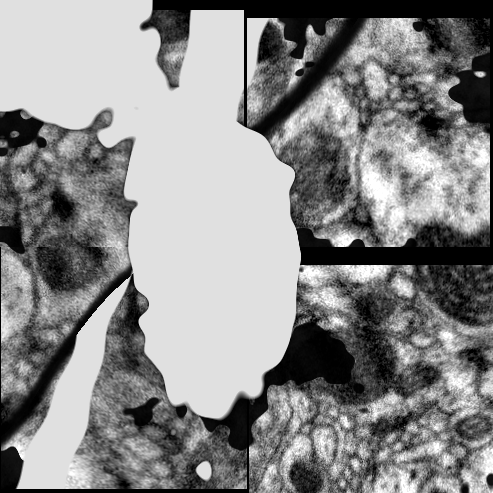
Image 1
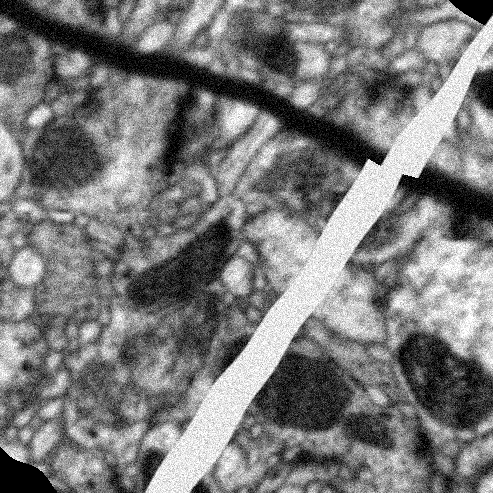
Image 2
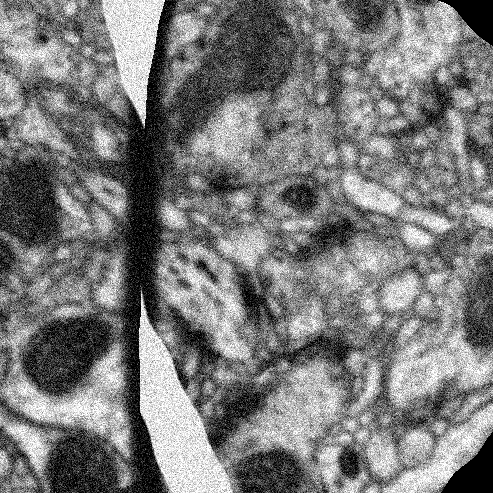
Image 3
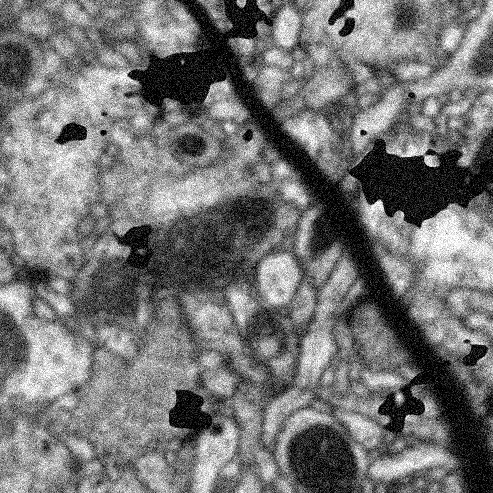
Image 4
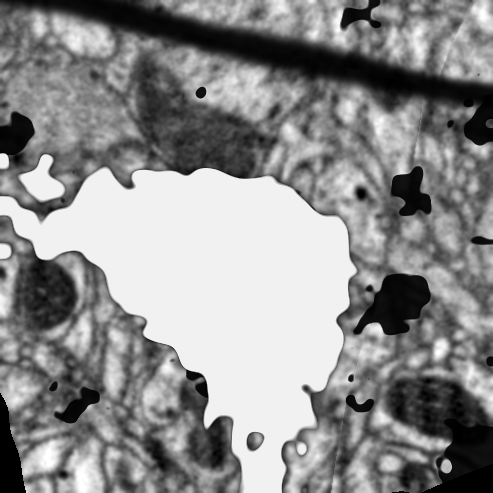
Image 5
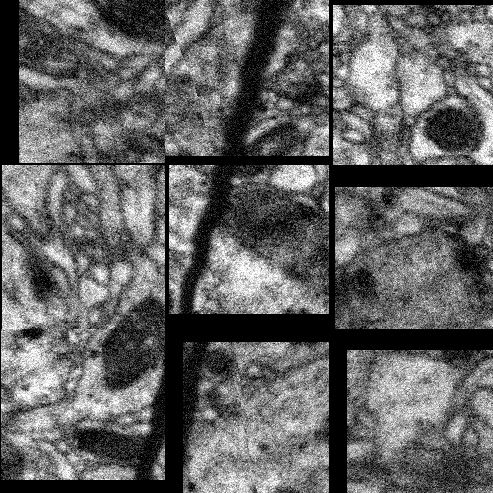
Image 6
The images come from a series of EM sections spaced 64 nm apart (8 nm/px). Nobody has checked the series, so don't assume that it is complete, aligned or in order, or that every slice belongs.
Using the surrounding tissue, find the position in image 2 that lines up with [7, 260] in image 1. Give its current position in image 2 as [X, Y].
[1, 136]

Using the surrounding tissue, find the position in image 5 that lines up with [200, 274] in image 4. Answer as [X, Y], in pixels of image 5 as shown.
[163, 138]

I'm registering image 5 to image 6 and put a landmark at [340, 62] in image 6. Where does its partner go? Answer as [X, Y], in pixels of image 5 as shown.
[144, 357]

